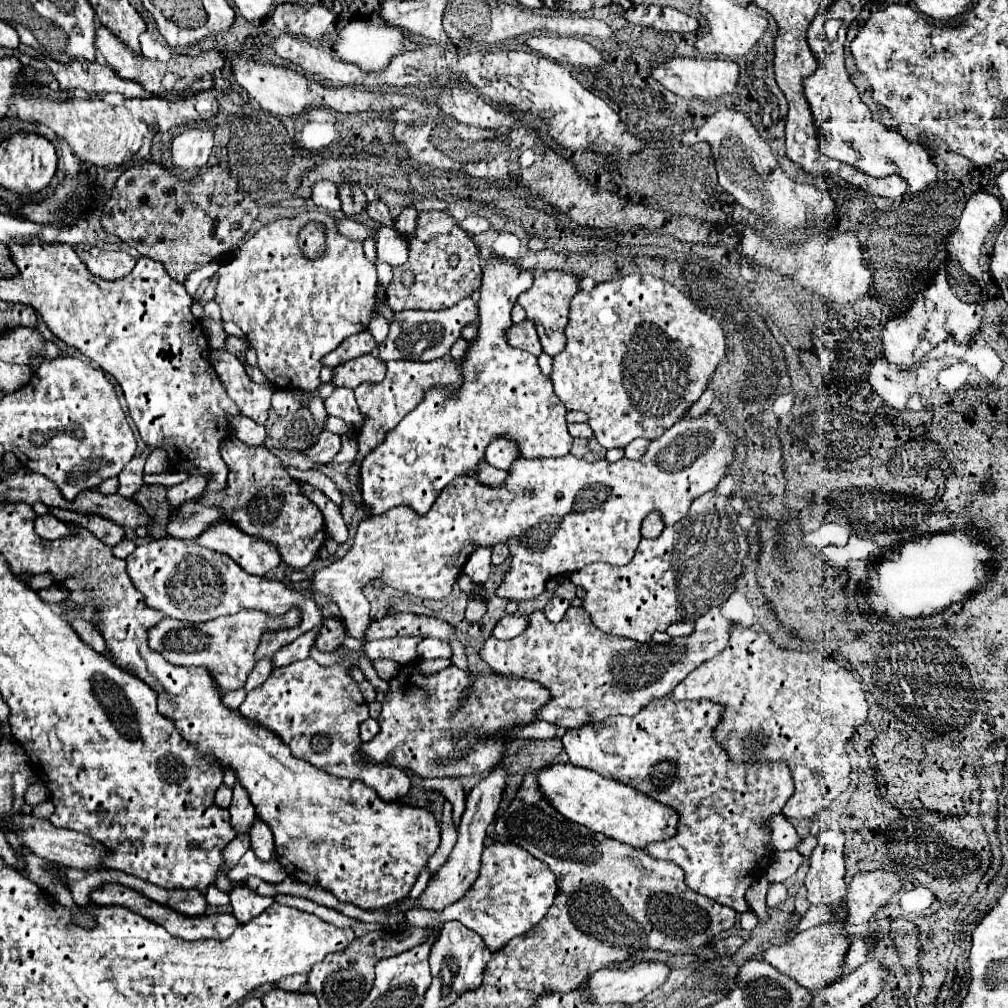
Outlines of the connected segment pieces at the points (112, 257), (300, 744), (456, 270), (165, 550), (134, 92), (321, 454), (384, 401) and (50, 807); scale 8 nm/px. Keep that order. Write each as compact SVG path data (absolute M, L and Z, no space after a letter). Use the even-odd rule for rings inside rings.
M78 248L76 252L88 266L88 270L104 280L120 280L128 276L136 266L136 258L132 258L128 252L102 252L98 256L92 256L90 252Z
M422 636L414 638L384 638L366 642L364 650L356 652L346 646L340 646L340 658L330 664L322 666L312 658L292 662L282 668L274 668L268 680L246 694L246 700L238 708L246 718L258 720L262 726L280 734L282 742L290 746L296 758L302 758L338 778L362 780L366 786L372 786L382 800L394 802L408 796L410 778L396 766L380 766L380 764L366 764L360 752L360 724L368 720L368 704L360 694L358 684L350 676L350 670L358 666L360 658L366 656L370 662L376 660L404 660L404 664L416 660L416 644Z
M426 212L420 214L416 238L410 240L408 262L394 268L392 284L386 290L386 302L394 312L402 310L446 310L456 302L478 292L482 282L480 252L472 238L444 212ZM450 256L458 256L458 266L450 266ZM404 272L414 272L412 288L402 284Z
M162 538L152 540L144 546L138 546L128 558L128 576L132 578L134 586L144 594L146 604L150 608L162 610L168 618L188 620L188 622L204 622L224 614L236 614L242 608L262 610L268 614L284 614L292 606L300 606L302 610L302 624L290 630L280 630L272 634L264 634L262 642L256 650L256 660L262 656L272 658L276 650L290 644L300 634L312 630L314 626L322 624L322 612L318 610L316 602L302 592L294 592L280 580L274 578L260 578L252 576L242 570L230 556L218 554L206 548L200 548L186 540L176 538Z
M50 58L44 60L48 64L50 72L60 84L60 90L72 90L72 88L82 88L90 96L100 96L108 92L122 92L124 98L134 98L134 96L150 96L144 92L142 86L130 80L122 80L114 74L112 68L102 66L98 62L86 62L82 58L74 60L72 66L58 64Z
M322 430L318 442L312 448L298 452L298 454L302 454L304 458L308 458L308 460L312 460L314 464L320 466L320 464L328 464L338 450L340 450L340 436L332 434L328 430Z
M438 358L432 362L416 362L416 360L396 360L396 362L386 362L386 378L378 384L360 384L354 394L356 394L356 402L362 410L362 414L366 414L366 424L362 426L362 430L356 434L358 438L358 446L360 446L360 456L354 462L352 470L348 472L348 480L352 484L352 488L356 488L360 484L360 462L362 458L374 448L378 446L386 432L392 430L396 426L396 422L400 422L404 418L404 414L408 414L426 394L426 390L430 386L448 386L450 390L454 390L456 386L462 384L456 360L452 358Z
M46 800L46 802L42 802L42 804L38 804L34 810L32 810L32 816L34 818L44 818L44 820L50 820L50 816L54 814L54 805L50 800Z

